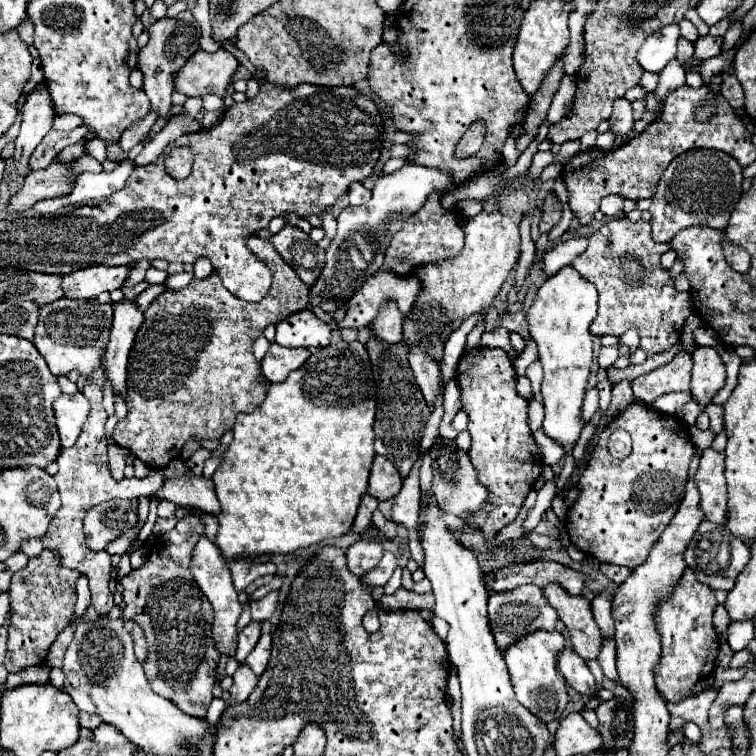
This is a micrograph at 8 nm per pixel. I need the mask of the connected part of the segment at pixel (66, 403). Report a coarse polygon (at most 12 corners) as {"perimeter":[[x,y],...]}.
{"perimeter":[[82,392],[62,394],[54,416],[62,448],[74,446],[90,412]]}

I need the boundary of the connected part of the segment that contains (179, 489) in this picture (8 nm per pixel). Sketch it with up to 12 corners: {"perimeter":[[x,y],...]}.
{"perimeter":[[188,476],[166,480],[158,498],[176,506],[220,512],[214,484]]}

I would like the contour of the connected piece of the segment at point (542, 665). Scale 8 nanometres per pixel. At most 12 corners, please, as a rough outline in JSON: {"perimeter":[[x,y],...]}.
{"perimeter":[[538,630],[504,652],[518,702],[546,724],[568,704],[560,632]]}

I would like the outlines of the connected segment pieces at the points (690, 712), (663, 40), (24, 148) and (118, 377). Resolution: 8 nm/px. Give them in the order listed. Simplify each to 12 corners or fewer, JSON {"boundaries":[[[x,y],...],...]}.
{"boundaries":[[[718,688],[668,704],[672,730],[688,720],[700,726],[698,748],[708,746],[708,708]],[[670,24],[654,32],[636,60],[660,72],[678,52],[680,30]],[[42,82],[26,96],[14,150],[18,174],[52,128],[54,104]],[[136,300],[114,304],[104,374],[126,400],[128,354],[144,322]]]}

